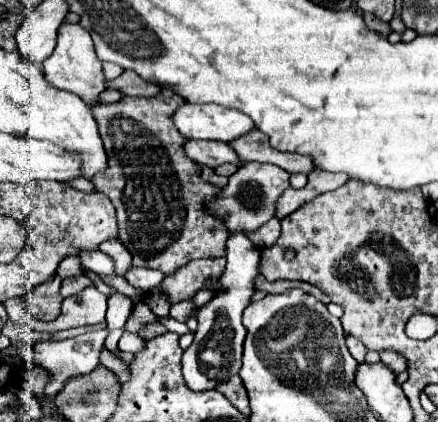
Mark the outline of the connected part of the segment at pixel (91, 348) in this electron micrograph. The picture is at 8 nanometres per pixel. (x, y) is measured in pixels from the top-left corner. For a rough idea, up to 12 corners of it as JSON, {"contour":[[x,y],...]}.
{"contour":[[106,331],[32,347],[50,381],[40,405],[54,401],[68,379],[100,365]]}

